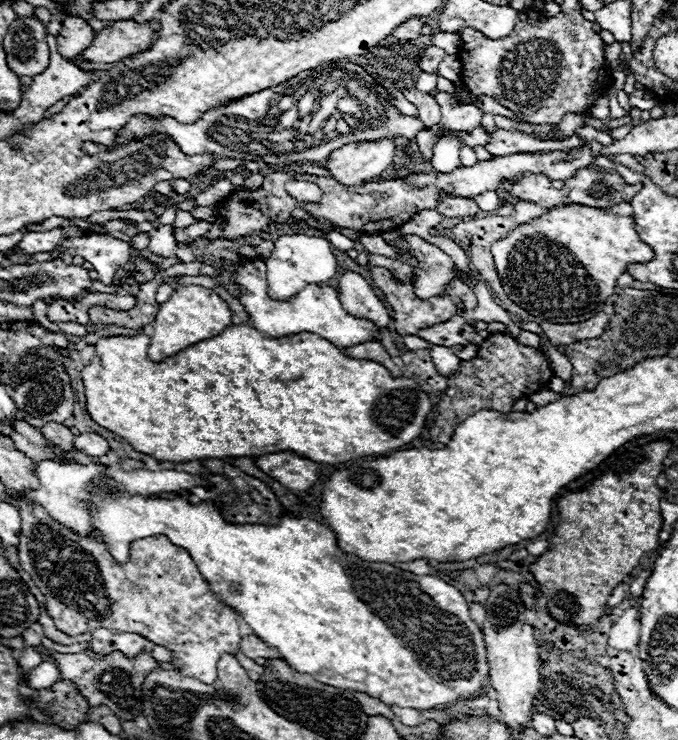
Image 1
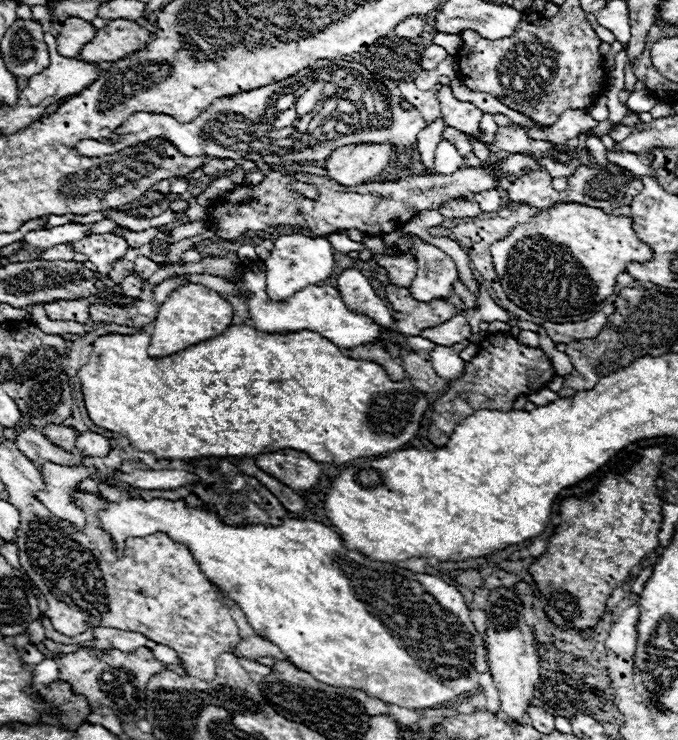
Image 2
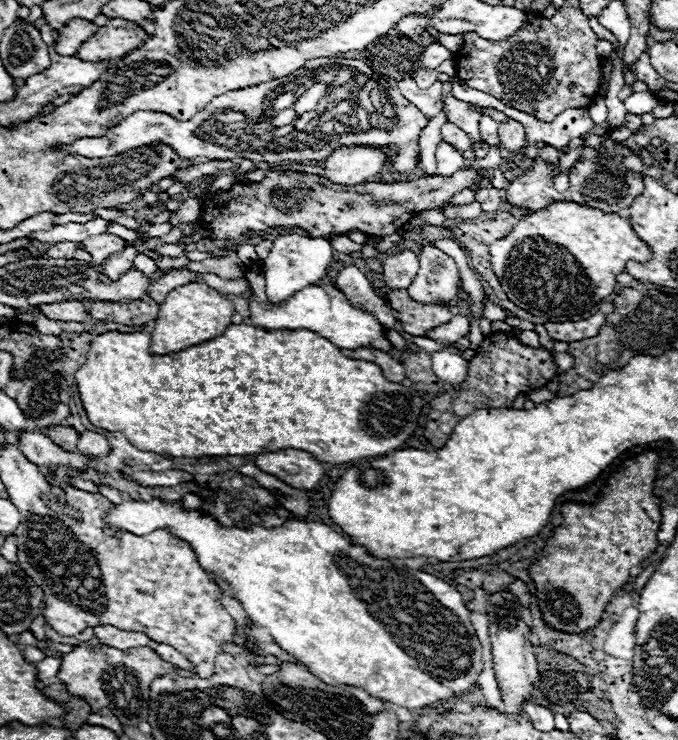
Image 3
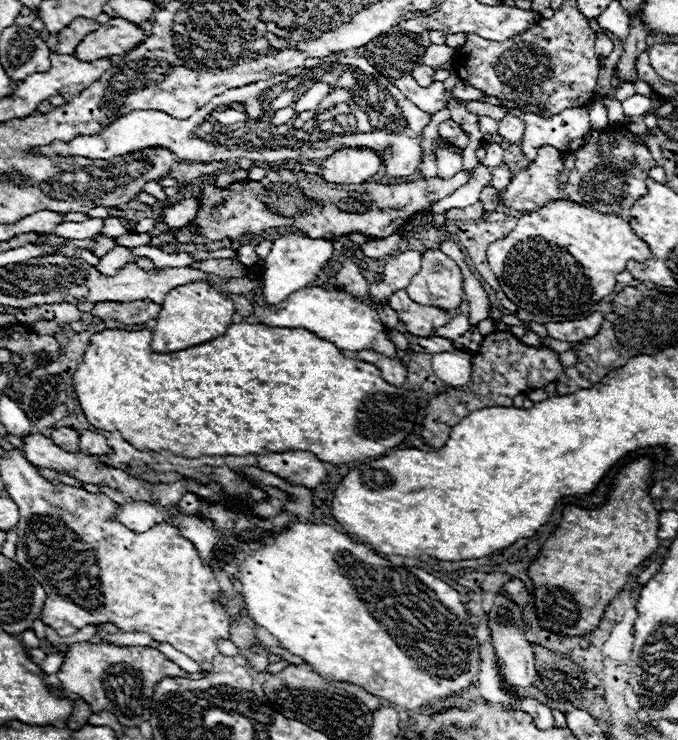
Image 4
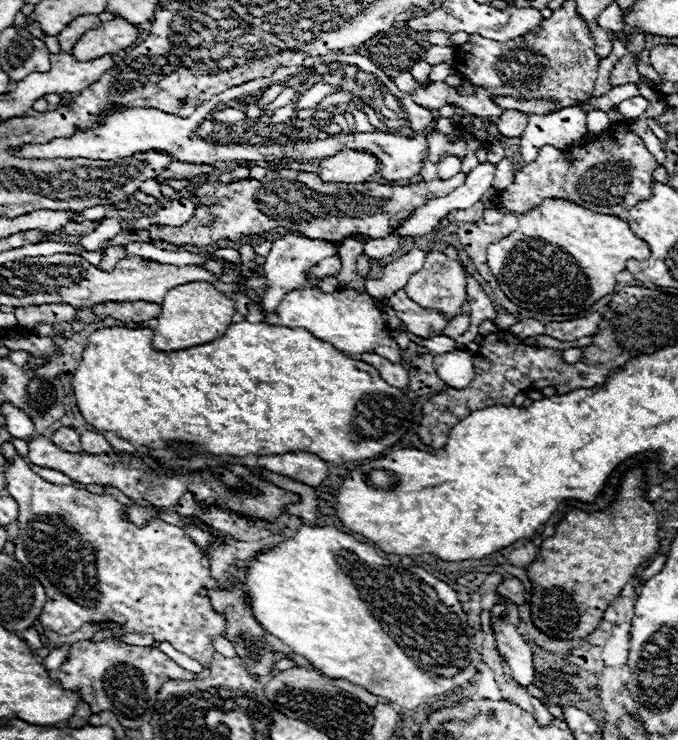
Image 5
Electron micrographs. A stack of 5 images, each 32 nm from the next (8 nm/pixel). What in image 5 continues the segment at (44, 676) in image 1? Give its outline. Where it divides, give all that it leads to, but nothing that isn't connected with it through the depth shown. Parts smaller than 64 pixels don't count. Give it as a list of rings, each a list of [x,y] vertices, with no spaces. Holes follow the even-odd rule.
[[[62,644],[58,648],[54,648],[46,658],[44,658],[44,666],[50,670],[50,672],[56,672],[60,668],[60,664],[66,660],[70,652],[70,644]]]

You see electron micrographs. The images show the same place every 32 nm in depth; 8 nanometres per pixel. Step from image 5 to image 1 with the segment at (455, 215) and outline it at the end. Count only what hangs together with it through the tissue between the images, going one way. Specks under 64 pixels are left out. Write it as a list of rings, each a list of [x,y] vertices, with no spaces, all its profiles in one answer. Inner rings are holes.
[[[446,196],[440,202],[438,212],[446,218],[462,218],[462,216],[476,216],[480,212],[478,204],[470,198],[462,198],[462,196]]]

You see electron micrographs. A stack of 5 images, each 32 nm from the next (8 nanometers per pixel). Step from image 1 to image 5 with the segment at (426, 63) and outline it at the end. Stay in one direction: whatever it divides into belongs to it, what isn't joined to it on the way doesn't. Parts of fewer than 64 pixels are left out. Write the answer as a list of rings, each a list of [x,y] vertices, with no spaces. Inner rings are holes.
[[[430,46],[426,52],[426,60],[428,64],[436,64],[436,62],[444,62],[452,59],[454,49],[448,46]]]

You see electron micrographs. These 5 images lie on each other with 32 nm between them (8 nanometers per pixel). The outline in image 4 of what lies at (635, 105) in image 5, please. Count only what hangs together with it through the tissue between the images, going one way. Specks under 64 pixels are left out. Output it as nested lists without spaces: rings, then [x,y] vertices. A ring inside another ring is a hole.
[[[634,94],[632,98],[622,102],[622,110],[626,116],[642,116],[650,110],[650,106],[652,106],[652,100],[642,94]]]

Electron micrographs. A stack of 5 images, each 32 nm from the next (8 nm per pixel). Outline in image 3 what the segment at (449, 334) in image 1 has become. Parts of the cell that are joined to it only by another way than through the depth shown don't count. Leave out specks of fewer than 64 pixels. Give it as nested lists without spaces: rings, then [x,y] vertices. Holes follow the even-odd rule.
[[[452,316],[452,320],[448,324],[444,324],[444,328],[436,328],[436,332],[428,332],[428,338],[432,340],[444,340],[454,344],[458,338],[466,336],[470,332],[470,322],[466,316]]]

